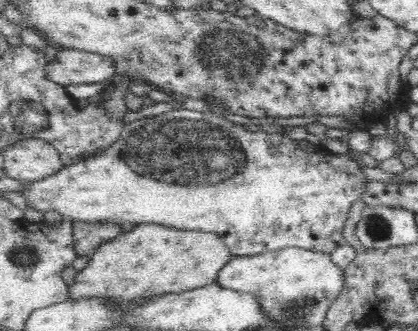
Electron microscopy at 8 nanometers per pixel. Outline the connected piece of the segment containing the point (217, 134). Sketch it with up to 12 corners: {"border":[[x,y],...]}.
{"border":[[179,109],[25,183],[77,220],[331,252],[348,154]]}

